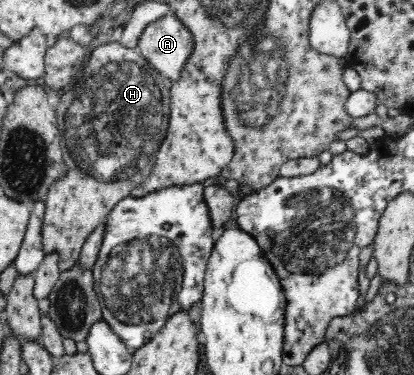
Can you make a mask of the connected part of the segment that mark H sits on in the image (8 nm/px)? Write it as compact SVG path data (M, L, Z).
M121 42L97 47L91 53L88 65L83 68L82 76L66 89L55 107L68 172L50 186L44 198L41 245L45 254L56 252L60 272L66 272L76 264L82 245L118 202L147 181L167 133L171 113L170 89L164 85L164 76L154 70L139 52L138 48L126 48Z

